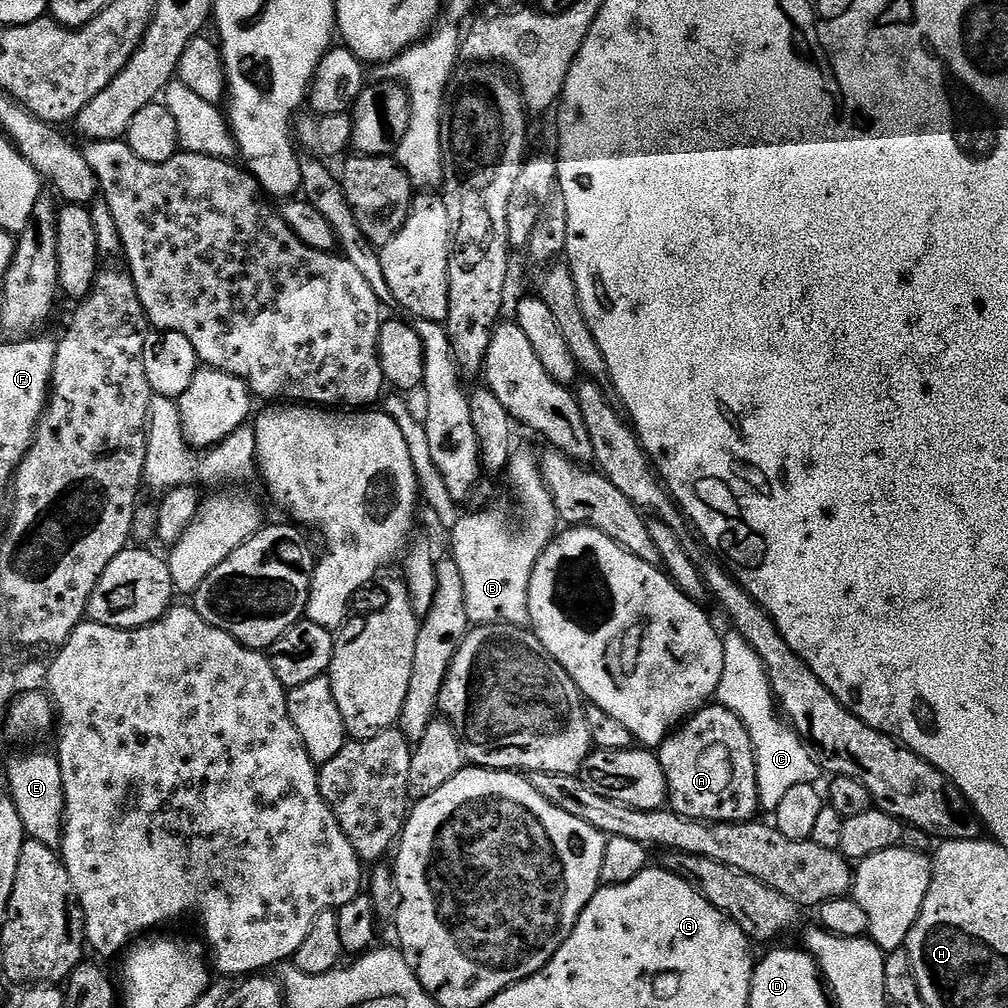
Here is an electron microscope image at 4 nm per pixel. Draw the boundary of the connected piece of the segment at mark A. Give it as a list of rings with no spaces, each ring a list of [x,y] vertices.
[[[701,708],[664,739],[658,755],[668,783],[668,804],[671,811],[679,816],[685,816],[687,820],[703,820],[709,824],[734,824],[751,821],[755,817],[752,815],[761,811],[754,746],[742,718],[738,718],[738,714],[729,708]]]

